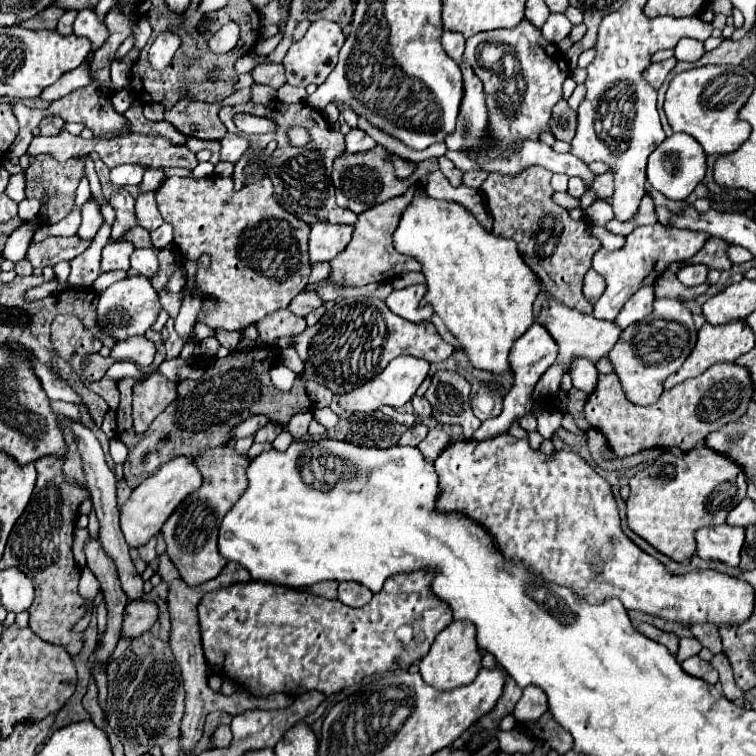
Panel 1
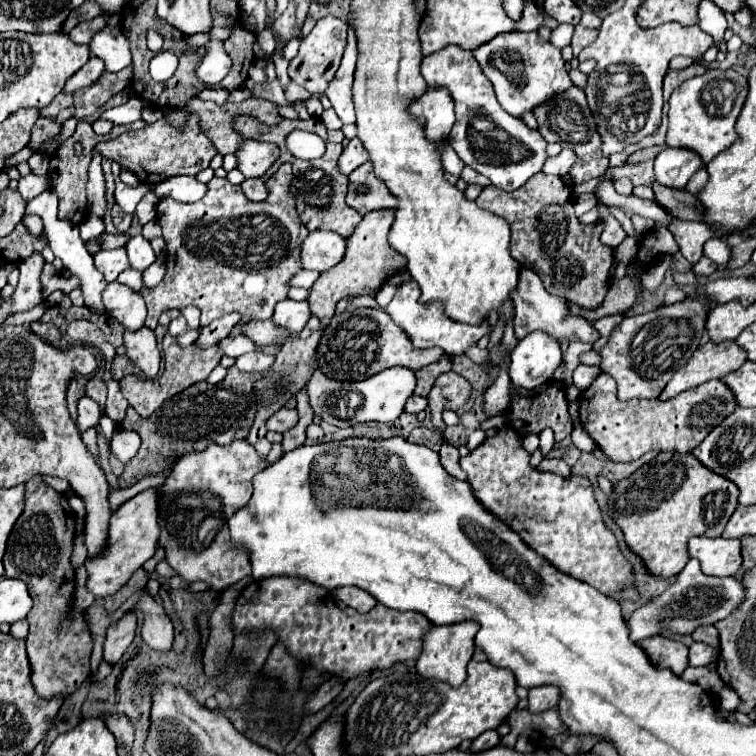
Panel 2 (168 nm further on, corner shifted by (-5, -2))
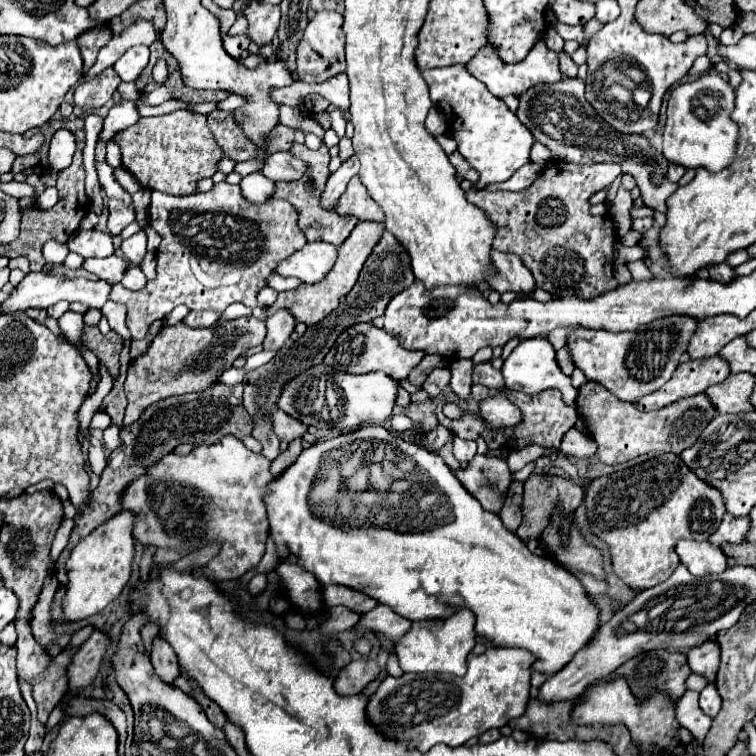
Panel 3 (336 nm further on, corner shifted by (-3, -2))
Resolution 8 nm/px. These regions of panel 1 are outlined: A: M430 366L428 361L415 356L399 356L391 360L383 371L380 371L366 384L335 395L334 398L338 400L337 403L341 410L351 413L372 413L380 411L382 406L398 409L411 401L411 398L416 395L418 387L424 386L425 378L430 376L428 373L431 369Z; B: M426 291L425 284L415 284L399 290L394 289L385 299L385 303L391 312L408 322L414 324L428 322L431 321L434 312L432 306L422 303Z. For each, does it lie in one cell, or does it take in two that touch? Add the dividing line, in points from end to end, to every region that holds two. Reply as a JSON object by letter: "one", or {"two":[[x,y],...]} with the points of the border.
{"A":"one","B":"one"}

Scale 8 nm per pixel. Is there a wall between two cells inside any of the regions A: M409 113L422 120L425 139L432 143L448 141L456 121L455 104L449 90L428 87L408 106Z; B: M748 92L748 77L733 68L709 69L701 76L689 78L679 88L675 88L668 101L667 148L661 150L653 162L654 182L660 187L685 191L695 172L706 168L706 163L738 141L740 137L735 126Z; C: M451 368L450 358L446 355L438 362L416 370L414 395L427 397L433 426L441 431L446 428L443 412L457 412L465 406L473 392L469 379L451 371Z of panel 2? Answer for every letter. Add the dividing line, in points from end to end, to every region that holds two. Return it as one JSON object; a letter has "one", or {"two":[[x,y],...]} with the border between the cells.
{"A":"one","B":{"two":[[667,147],[687,147],[695,151],[706,162]]},"C":{"two":[[450,371],[444,371],[436,378],[427,396]]}}

